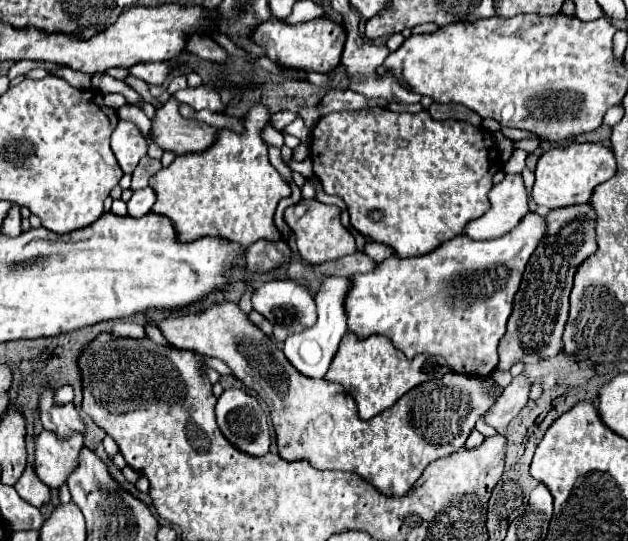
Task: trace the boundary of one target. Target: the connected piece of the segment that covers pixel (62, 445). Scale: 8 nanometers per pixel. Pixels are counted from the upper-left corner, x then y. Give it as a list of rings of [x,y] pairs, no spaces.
[[[42,430],[34,438],[34,470],[38,478],[52,488],[58,488],[62,482],[66,482],[66,476],[76,466],[82,444],[82,434],[74,432],[66,438],[60,438],[54,436],[54,432]]]

